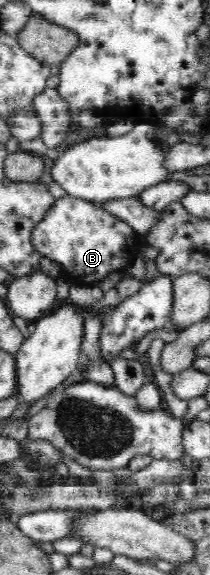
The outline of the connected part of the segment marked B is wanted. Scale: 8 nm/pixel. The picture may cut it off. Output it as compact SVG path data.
M63 195L32 234L32 243L43 256L61 265L76 280L73 284L89 285L104 280L113 271L124 271L138 253L134 236L137 232L126 221L96 203Z

